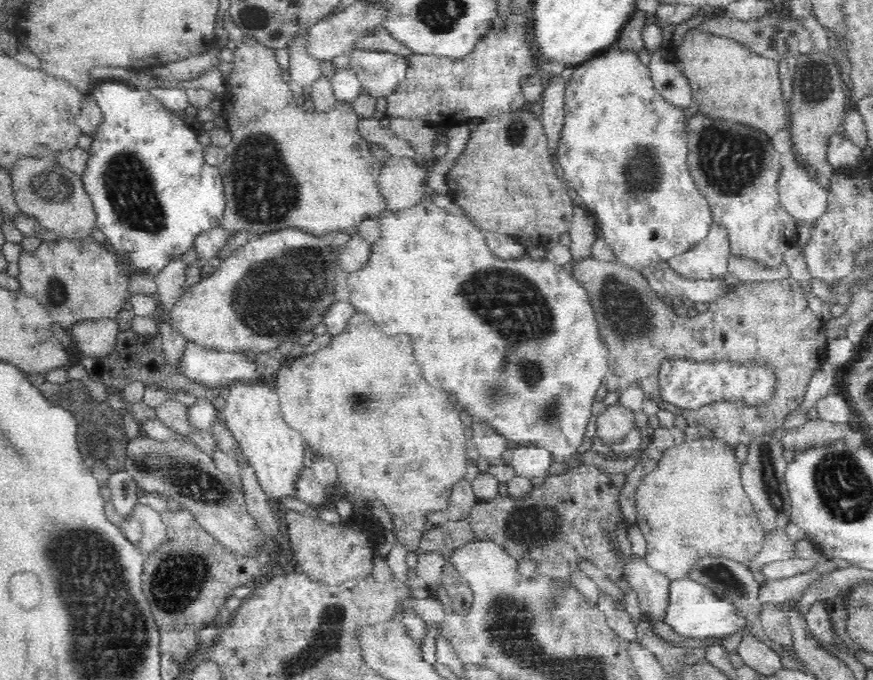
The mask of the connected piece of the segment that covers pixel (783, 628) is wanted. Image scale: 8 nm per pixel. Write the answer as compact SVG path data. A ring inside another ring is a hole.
M775 603L762 604L759 618L762 630L772 642L782 646L793 645L792 627L782 606Z

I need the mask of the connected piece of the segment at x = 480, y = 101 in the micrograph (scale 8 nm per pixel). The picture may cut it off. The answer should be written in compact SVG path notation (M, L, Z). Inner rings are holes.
M511 12L504 20L497 17L493 30L464 58L414 54L407 60L409 72L405 79L387 98L385 116L388 119L419 119L436 127L454 127L523 108L527 101L523 97L521 82L526 76L539 74L526 38L527 22L525 14L519 16Z

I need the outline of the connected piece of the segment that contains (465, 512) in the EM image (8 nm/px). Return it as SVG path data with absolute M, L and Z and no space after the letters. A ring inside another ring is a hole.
M463 479L453 487L449 506L445 510L432 513L430 521L434 525L436 523L468 518L477 501L472 484Z

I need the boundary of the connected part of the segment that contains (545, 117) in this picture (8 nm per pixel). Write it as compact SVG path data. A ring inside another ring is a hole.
M551 77L538 104L537 111L547 137L547 147L551 156L554 156L558 150L560 134L564 126L563 90L565 86L566 82L563 82L561 77Z

